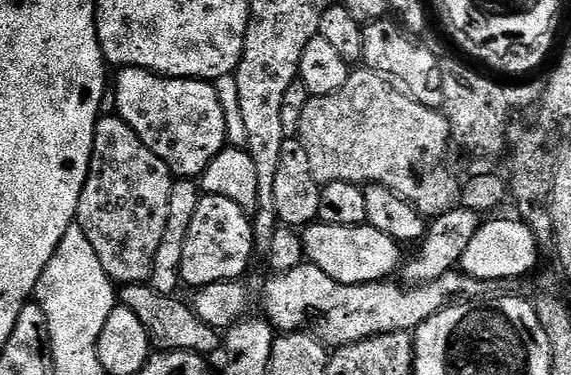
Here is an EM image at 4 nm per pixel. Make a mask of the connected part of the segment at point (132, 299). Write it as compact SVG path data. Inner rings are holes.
M141 283L138 285L126 285L119 290L119 304L125 305L134 315L138 315L138 320L142 322L142 327L146 327L149 342L157 350L171 351L181 349L191 351L201 355L209 355L215 349L219 350L222 345L222 337L217 329L202 323L198 315L192 309L187 300L179 301L179 296L159 293L152 289L151 284Z

